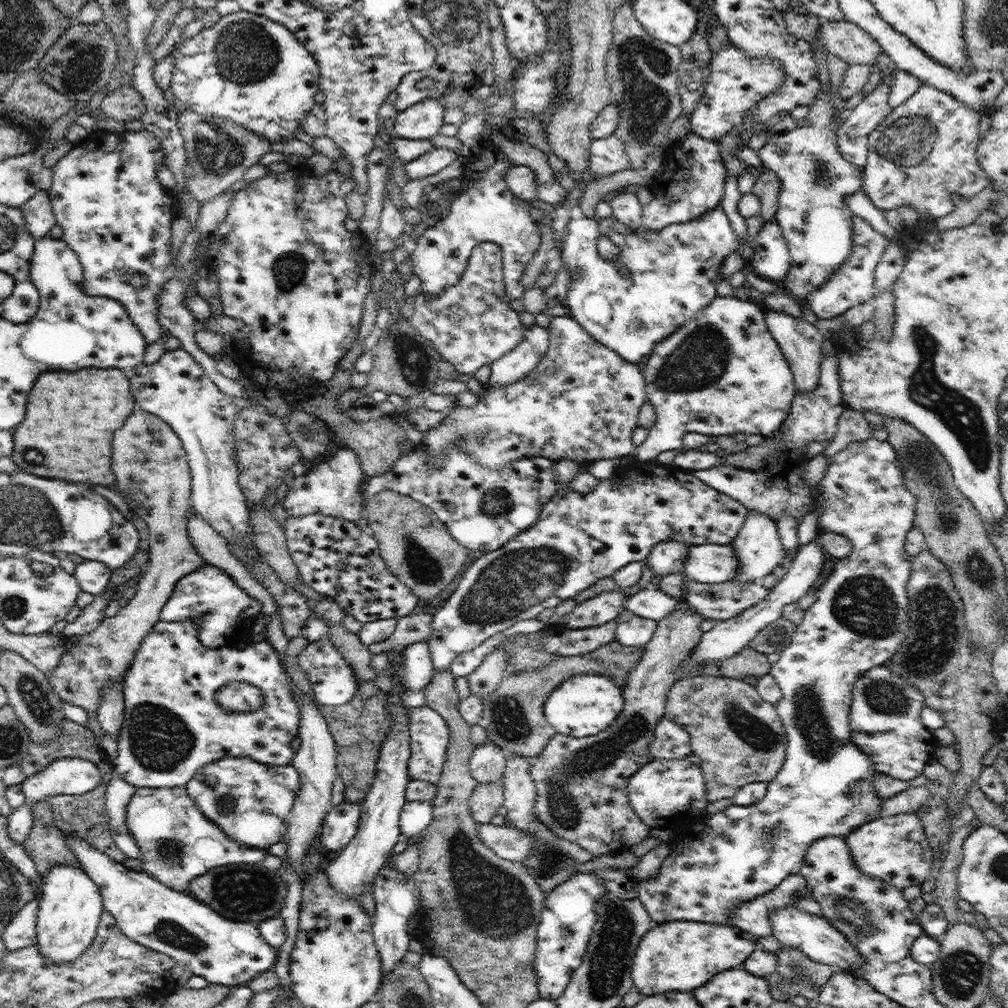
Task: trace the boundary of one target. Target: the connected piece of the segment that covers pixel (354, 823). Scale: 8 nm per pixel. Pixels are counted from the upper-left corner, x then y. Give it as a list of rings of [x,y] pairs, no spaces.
[[[343,800],[338,806],[330,807],[322,828],[321,845],[326,852],[344,849],[353,839],[359,828],[361,804]]]

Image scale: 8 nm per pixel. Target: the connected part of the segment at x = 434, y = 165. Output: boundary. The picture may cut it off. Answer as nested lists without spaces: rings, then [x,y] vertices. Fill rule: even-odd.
[[[433,146],[426,154],[408,162],[405,166],[405,172],[409,180],[421,179],[444,170],[446,166],[452,164],[458,157],[459,155],[454,150]]]

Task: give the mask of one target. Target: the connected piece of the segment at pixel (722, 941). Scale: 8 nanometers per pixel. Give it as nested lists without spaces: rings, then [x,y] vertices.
[[[674,920],[656,924],[642,938],[634,962],[631,977],[634,989],[644,995],[654,995],[666,990],[694,990],[710,980],[714,974],[738,966],[759,947],[756,937],[734,926],[704,924],[690,920]]]

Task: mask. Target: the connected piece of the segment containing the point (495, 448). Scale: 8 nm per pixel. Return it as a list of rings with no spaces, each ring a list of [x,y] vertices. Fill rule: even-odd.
[[[570,315],[551,318],[549,326],[549,348],[537,368],[524,379],[515,384],[489,385],[483,384],[486,390],[472,407],[454,406],[444,421],[429,432],[414,451],[426,454],[426,462],[432,466],[446,464],[445,449],[458,445],[461,450],[470,452],[470,456],[482,468],[504,468],[510,460],[544,456],[552,461],[572,459],[579,464],[602,459],[621,459],[635,453],[632,436],[638,426],[638,416],[642,404],[647,401],[646,382],[641,365],[623,360],[616,351],[598,343]]]

